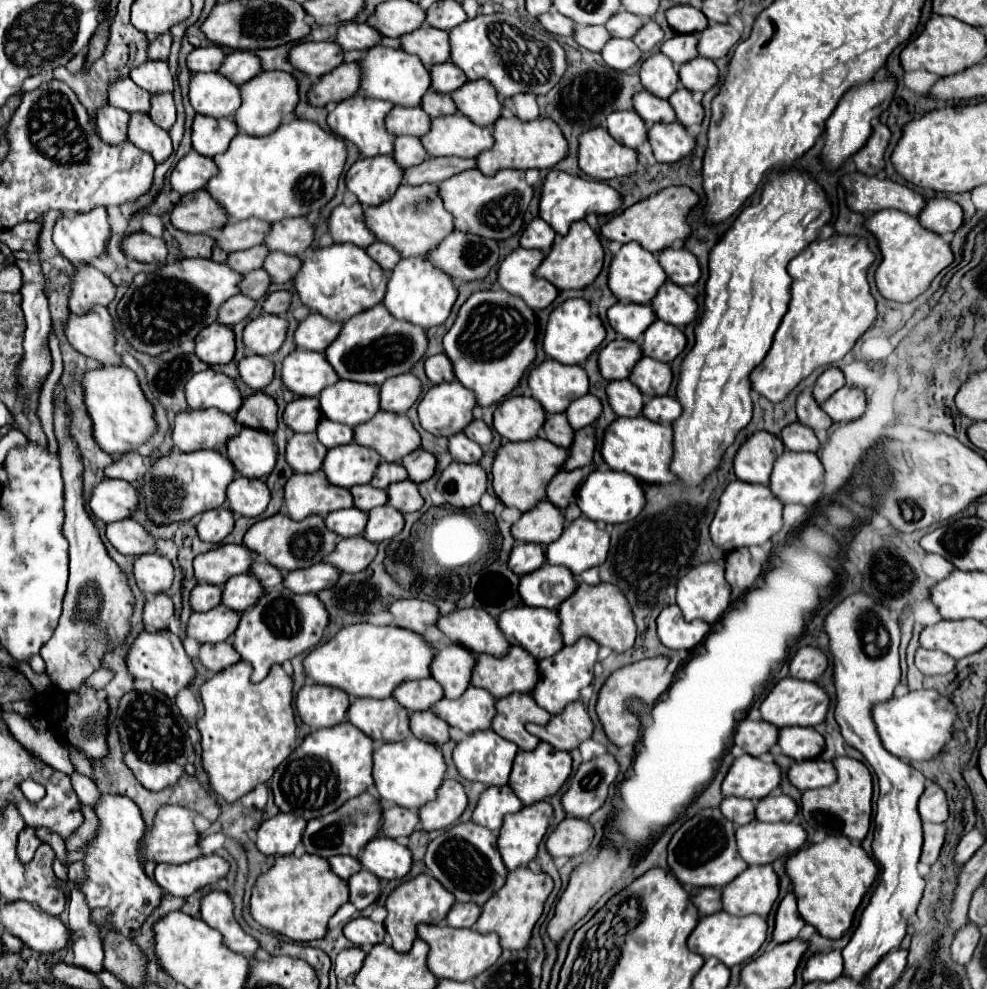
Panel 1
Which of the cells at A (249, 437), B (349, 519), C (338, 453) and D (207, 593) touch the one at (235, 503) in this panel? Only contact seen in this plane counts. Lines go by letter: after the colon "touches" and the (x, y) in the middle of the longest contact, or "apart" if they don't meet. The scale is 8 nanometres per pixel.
A: touches (249, 478)
B: apart
C: apart
D: apart

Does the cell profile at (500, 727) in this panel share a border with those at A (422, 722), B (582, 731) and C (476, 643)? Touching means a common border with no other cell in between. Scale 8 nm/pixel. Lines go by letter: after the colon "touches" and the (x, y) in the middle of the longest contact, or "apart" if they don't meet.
A: apart
B: touches (538, 724)
C: apart

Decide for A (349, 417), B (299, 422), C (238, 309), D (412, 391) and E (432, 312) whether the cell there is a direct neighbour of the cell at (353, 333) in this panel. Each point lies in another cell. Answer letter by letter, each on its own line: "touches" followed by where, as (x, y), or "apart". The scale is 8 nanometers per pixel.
A: touches (358, 382)
B: apart
C: apart
D: touches (394, 375)
E: touches (401, 319)

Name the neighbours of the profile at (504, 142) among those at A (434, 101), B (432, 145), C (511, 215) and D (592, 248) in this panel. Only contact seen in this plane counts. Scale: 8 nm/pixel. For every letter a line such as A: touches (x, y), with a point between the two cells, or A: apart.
A: apart
B: touches (488, 147)
C: touches (497, 170)
D: apart

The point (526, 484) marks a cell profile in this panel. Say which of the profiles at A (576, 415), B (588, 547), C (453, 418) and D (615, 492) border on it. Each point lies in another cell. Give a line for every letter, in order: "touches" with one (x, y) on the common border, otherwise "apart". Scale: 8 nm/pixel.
A: apart
B: apart
C: apart
D: apart

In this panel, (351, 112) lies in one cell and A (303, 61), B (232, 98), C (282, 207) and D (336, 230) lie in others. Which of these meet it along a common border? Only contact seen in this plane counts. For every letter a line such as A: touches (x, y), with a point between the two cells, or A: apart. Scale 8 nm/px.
A: apart
B: apart
C: touches (336, 135)
D: apart

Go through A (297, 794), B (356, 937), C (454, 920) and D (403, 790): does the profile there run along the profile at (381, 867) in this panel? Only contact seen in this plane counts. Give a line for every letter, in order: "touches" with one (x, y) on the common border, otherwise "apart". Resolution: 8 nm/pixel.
A: apart
B: apart
C: apart
D: apart

